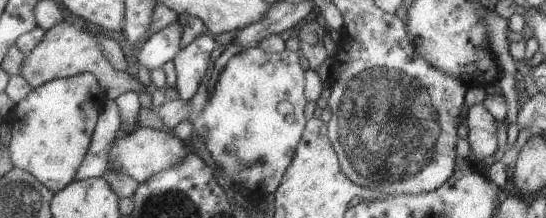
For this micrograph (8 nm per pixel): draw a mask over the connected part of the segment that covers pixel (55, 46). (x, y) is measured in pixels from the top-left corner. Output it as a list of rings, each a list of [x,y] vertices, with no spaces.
[[[70,22],[56,23],[52,28],[45,31],[36,48],[26,55],[22,75],[35,89],[52,79],[92,73],[97,77],[101,89],[105,92],[105,98],[112,100],[126,91],[132,91],[136,94],[145,92],[144,86],[134,77],[128,75],[128,73],[114,70],[110,66],[110,63],[102,54],[101,45],[97,43],[97,39],[98,35],[92,36],[90,32],[85,32],[82,28],[78,28]]]

